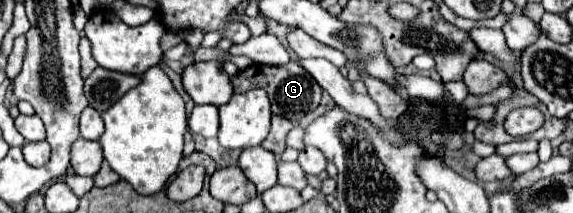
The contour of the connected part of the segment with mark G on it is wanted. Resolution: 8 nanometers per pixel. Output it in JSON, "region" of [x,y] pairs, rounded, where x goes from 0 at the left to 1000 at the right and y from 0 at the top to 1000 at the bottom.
{"region":[[[506,282],[499,310],[457,310],[457,300],[440,300],[429,329],[419,329],[412,357],[405,357],[405,394],[408,394],[408,432],[422,441],[436,413],[457,413],[468,432],[468,460],[475,479],[475,535],[496,545],[506,573],[520,582],[520,563],[548,516],[558,488],[562,460],[562,413],[555,404],[555,385],[513,282]]]}

